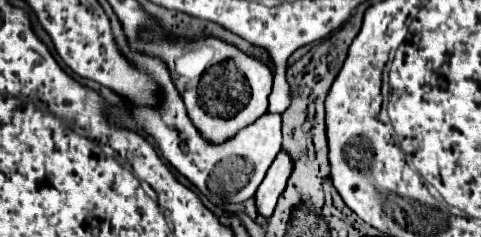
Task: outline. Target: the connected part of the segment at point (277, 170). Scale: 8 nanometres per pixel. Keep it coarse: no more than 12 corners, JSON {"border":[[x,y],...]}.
{"border":[[274,159],[256,191],[256,211],[270,217],[282,195],[292,161]]}

